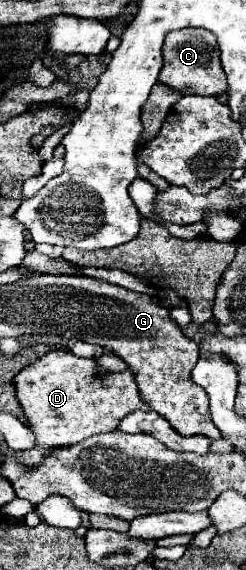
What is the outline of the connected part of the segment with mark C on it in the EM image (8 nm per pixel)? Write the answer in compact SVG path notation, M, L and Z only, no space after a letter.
M179 29L171 31L163 43L163 69L159 81L171 85L181 95L219 95L227 91L227 77L221 69L217 39L207 29Z

